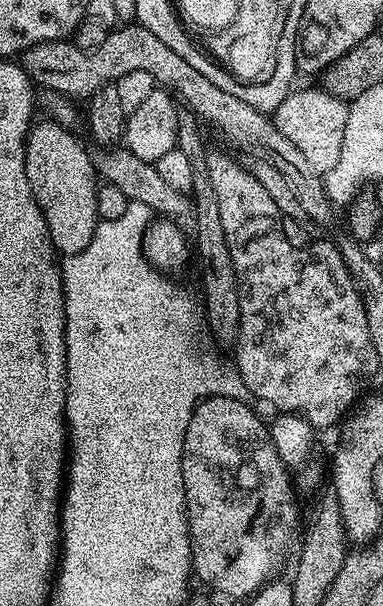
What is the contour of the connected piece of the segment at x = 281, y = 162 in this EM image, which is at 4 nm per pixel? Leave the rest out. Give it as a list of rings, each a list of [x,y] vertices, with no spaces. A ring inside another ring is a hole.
[[[137,22],[124,23],[108,31],[105,42],[92,53],[81,50],[67,38],[41,42],[24,50],[21,63],[25,74],[40,89],[59,92],[68,98],[90,98],[106,84],[121,79],[133,70],[149,70],[156,85],[172,93],[174,99],[198,116],[204,125],[212,124],[231,143],[241,148],[252,148],[257,152],[255,154],[281,170],[296,188],[298,201],[312,225],[330,222],[333,205],[327,197],[327,189],[323,187],[323,176],[315,172],[305,159],[305,154],[301,154],[301,150],[297,150],[297,146],[277,130],[274,119],[268,113],[249,106],[249,102],[241,102],[241,98],[221,90],[221,86],[213,86],[213,82],[209,82],[205,74],[193,70],[193,66],[189,66],[181,54],[169,50],[169,46],[165,46],[165,42],[161,42],[153,30],[145,30]]]

